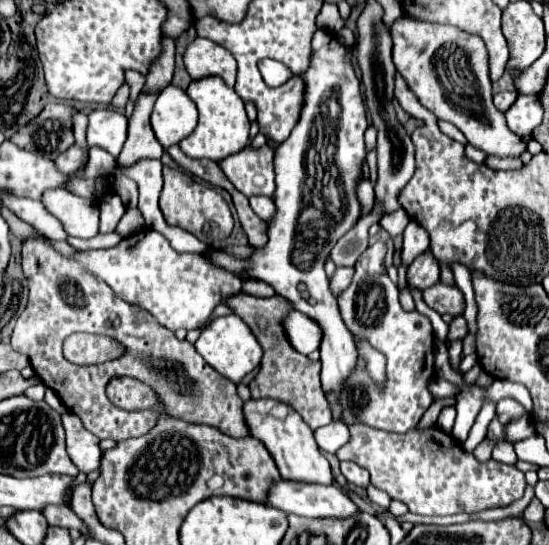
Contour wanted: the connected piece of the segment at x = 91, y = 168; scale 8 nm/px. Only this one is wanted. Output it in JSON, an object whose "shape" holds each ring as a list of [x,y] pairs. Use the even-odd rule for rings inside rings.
{"shape":[[[93,146],[89,149],[89,161],[85,172],[75,174],[77,178],[106,177],[117,164],[116,158],[107,151]]]}

